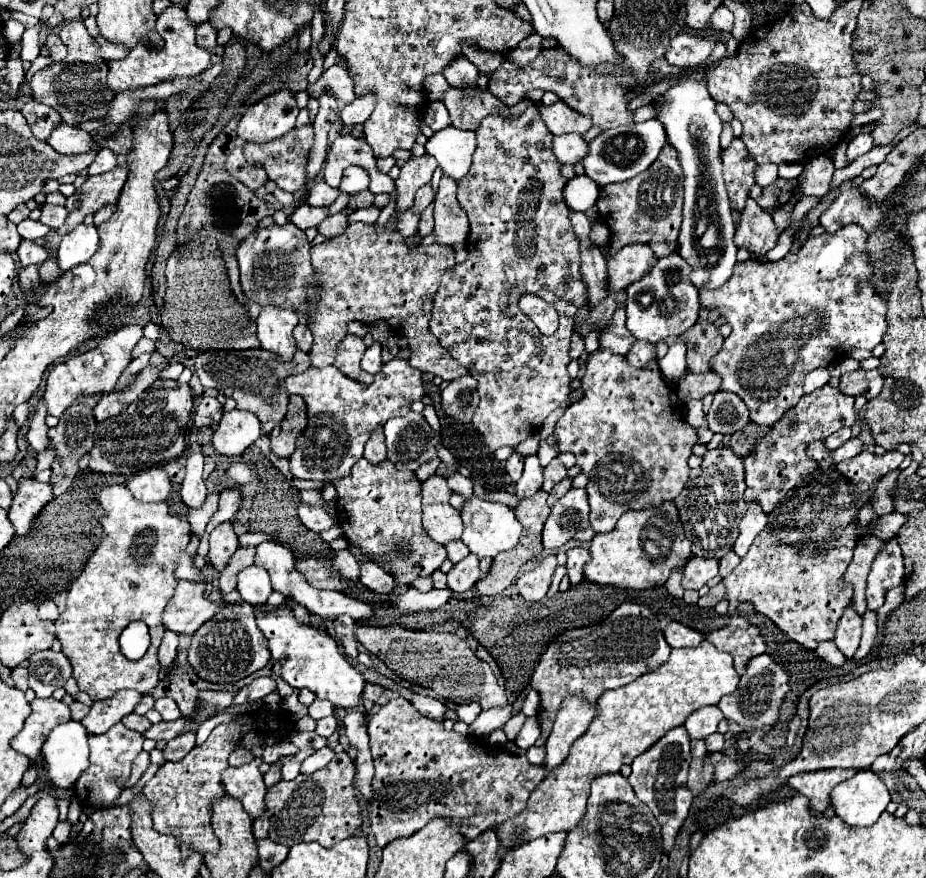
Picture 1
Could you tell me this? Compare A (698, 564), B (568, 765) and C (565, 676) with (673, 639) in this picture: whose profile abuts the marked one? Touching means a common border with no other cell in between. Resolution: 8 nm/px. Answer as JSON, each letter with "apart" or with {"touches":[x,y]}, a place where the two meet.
{"A":"apart","B":{"touches":[687,646]},"C":{"touches":[666,640]}}

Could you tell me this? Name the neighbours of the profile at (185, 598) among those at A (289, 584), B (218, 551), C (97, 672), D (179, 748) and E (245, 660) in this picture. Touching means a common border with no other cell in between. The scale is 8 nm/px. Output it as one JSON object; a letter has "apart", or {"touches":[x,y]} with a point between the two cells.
{"A":"apart","B":"apart","C":{"touches":[166,605]},"D":"apart","E":{"touches":[199,627]}}

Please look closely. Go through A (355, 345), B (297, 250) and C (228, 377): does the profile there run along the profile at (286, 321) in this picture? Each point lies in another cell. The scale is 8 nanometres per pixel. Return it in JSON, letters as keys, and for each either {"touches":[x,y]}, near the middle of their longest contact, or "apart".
{"A":"apart","B":{"touches":[280,306]},"C":{"touches":[275,355]}}

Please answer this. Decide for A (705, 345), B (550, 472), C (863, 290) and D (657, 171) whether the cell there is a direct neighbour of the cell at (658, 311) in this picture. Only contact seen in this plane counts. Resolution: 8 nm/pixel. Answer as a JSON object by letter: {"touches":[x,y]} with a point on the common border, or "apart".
{"A":{"touches":[689,327]},"B":"apart","C":{"touches":[699,297]},"D":{"touches":[666,255]}}

